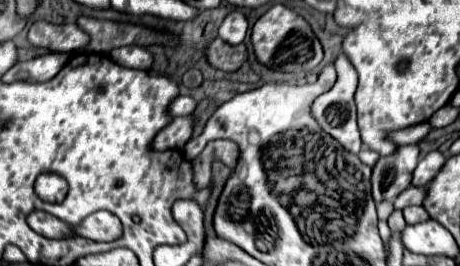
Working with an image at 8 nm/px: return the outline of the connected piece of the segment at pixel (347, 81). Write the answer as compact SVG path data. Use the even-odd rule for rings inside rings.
M340 52L338 58L334 60L334 68L338 72L336 86L332 90L328 90L326 94L318 96L312 102L310 112L326 134L330 134L334 140L338 140L352 154L358 154L360 148L362 148L362 138L360 138L360 130L358 130L358 124L356 124L356 106L354 106L354 90L356 90L356 82L358 82L356 72L354 72L354 66L350 64L350 60L344 52Z

